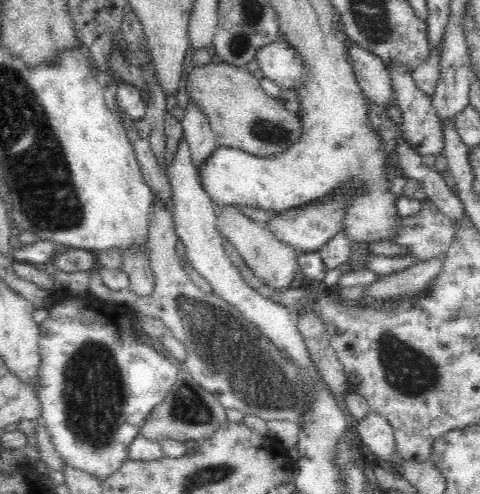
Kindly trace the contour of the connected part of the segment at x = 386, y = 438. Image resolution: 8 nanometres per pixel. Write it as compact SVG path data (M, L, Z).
M370 411L359 422L357 432L361 436L361 442L376 456L375 464L388 468L396 466L400 457L397 454L393 429L383 415Z

